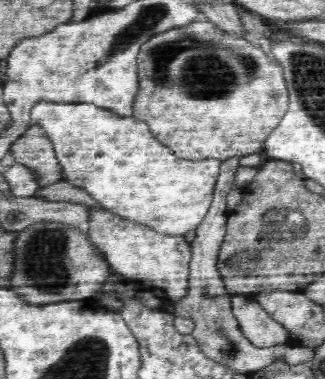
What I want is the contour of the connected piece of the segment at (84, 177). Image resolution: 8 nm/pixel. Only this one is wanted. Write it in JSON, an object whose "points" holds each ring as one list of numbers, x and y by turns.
{"points":[[38,101,30,109,28,118,30,126,37,124,45,129,60,161,63,177,69,183,85,189,101,205,101,209,122,218,142,222,164,234,186,234,196,230,209,211,221,160,181,159,150,133,149,126,144,121,133,116,121,117,95,104]]}

